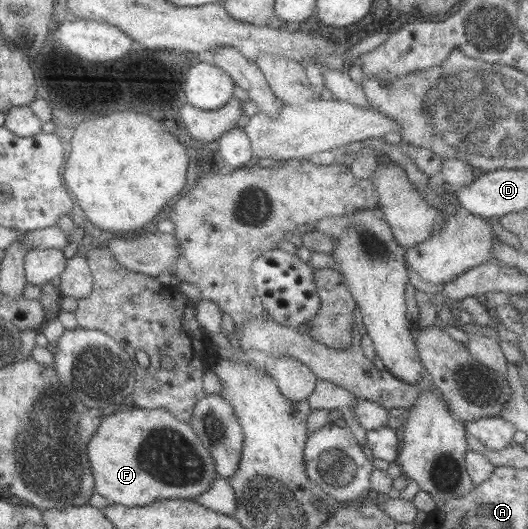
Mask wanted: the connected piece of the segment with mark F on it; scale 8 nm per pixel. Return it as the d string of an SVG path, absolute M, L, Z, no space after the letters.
M132 406L126 412L104 413L86 444L86 455L94 480L94 492L109 503L126 507L142 507L157 499L195 498L219 477L211 455L203 448L189 423L176 420L170 412L160 408L149 410Z

